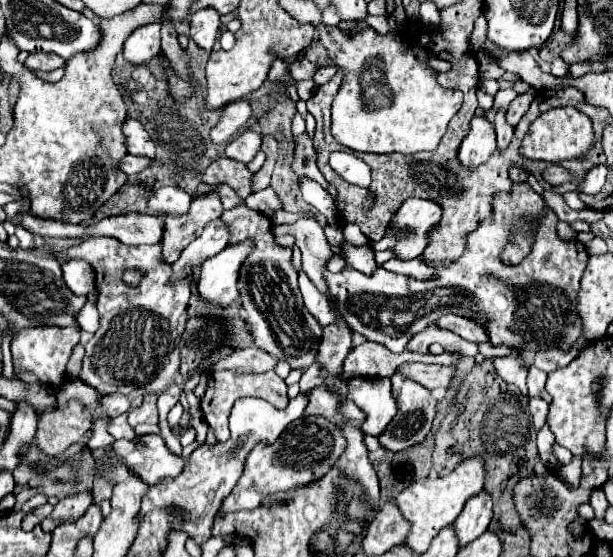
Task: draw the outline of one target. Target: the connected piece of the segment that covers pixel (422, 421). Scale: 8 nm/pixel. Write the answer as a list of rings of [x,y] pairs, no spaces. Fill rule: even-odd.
[[[392,376],[392,382],[394,382],[394,394],[396,394],[396,400],[398,400],[398,414],[394,416],[390,426],[384,430],[384,434],[380,436],[380,442],[386,450],[398,452],[398,450],[406,450],[406,448],[422,442],[428,436],[428,432],[432,428],[432,420],[438,412],[438,408],[436,408],[438,400],[434,400],[430,390],[426,390],[422,384],[410,382],[408,378]],[[396,426],[398,426],[398,438],[396,438]]]

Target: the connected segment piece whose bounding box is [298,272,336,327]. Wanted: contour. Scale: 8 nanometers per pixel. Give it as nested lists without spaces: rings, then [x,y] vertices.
[[[304,272],[298,274],[298,284],[300,284],[300,292],[302,292],[302,298],[304,298],[304,304],[306,304],[308,312],[322,324],[322,327],[334,324],[336,318],[332,314],[330,302],[326,300],[326,296],[322,292],[316,290],[316,286],[306,278]]]

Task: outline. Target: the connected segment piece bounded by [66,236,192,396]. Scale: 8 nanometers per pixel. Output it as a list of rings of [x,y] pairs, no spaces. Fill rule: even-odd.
[[[88,238],[80,244],[68,248],[68,258],[80,258],[86,260],[98,280],[96,280],[96,292],[98,292],[98,312],[100,312],[100,328],[92,336],[92,340],[84,346],[86,354],[82,358],[82,368],[78,372],[78,378],[94,388],[98,394],[124,394],[128,396],[132,390],[138,390],[146,386],[150,380],[158,376],[158,372],[164,368],[168,354],[174,350],[174,340],[178,336],[178,320],[186,312],[188,298],[192,292],[192,280],[182,278],[178,282],[170,284],[172,278],[172,266],[162,262],[162,246],[126,246],[118,242],[116,238]],[[124,268],[138,268],[146,276],[142,278],[138,288],[128,288],[120,278]]]

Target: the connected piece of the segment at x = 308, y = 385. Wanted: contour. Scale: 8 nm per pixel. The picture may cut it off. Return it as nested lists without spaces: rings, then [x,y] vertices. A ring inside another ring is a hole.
[[[312,364],[300,378],[300,392],[308,392],[314,386],[322,386],[322,384],[324,384],[324,372],[316,364]]]

